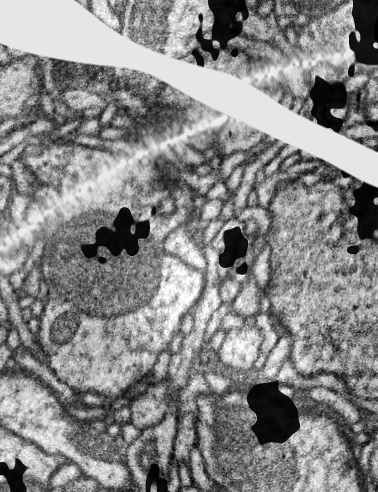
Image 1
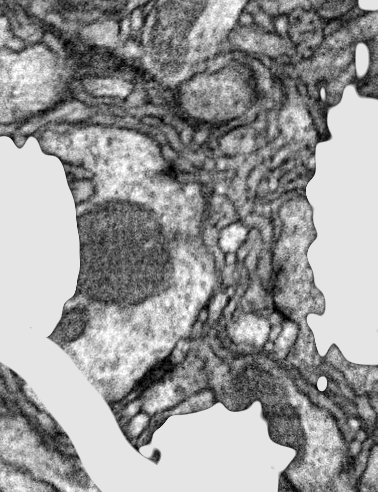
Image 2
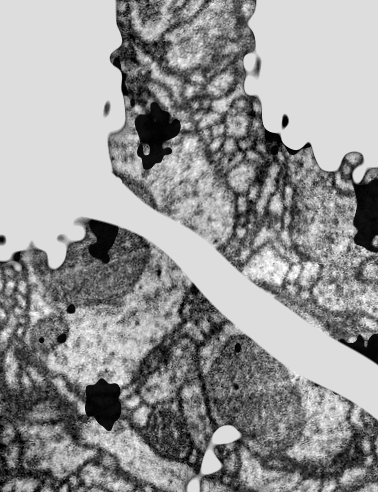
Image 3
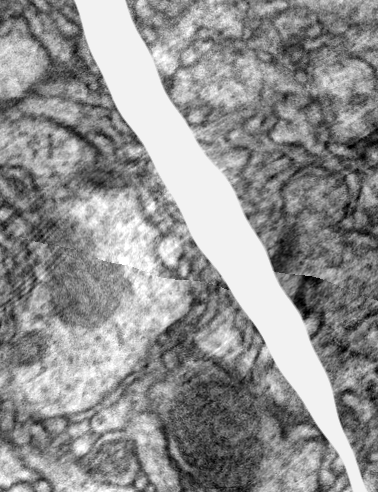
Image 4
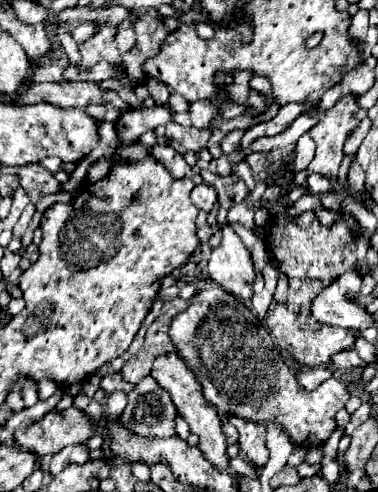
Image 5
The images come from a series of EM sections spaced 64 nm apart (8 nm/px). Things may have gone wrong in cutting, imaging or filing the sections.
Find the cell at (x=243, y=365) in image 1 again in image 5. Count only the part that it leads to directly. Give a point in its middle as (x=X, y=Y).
(x=232, y=266)

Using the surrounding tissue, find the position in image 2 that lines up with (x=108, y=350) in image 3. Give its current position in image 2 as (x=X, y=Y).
(x=119, y=353)

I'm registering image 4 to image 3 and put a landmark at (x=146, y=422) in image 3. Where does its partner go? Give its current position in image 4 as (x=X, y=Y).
(x=90, y=449)

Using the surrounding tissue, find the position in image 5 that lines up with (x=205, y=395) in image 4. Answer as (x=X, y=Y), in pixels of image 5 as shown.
(x=232, y=330)

